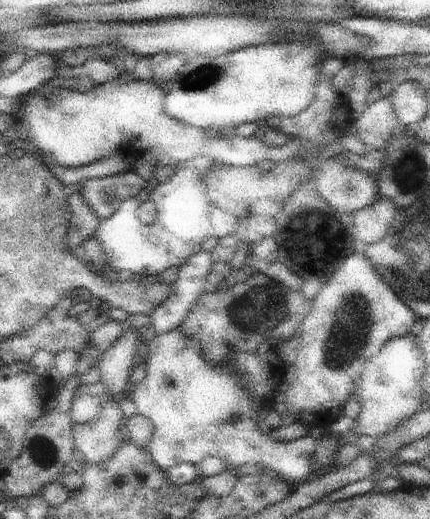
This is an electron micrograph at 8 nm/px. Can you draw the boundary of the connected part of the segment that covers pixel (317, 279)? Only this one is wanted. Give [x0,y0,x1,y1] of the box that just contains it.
[274,183,358,301]

